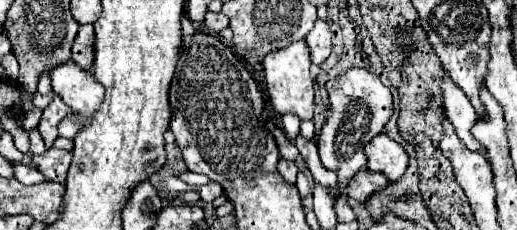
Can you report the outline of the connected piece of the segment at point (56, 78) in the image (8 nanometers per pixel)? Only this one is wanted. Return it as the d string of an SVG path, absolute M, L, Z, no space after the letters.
M73 60L57 64L51 74L51 88L71 106L77 114L59 126L59 136L73 138L83 128L103 102L103 86L91 80L91 72L79 68Z

